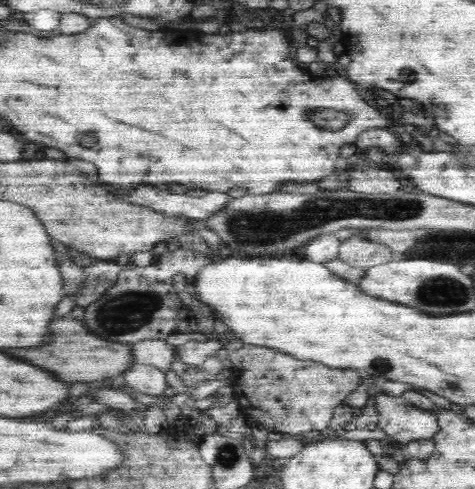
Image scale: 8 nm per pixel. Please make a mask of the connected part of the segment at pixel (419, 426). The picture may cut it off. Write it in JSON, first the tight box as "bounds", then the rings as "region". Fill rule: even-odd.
{"bounds":[370,392,437,444],"region":[[[378,392],[370,396],[376,414],[378,426],[401,444],[411,440],[432,438],[437,431],[436,417],[412,406],[404,397]]]}

